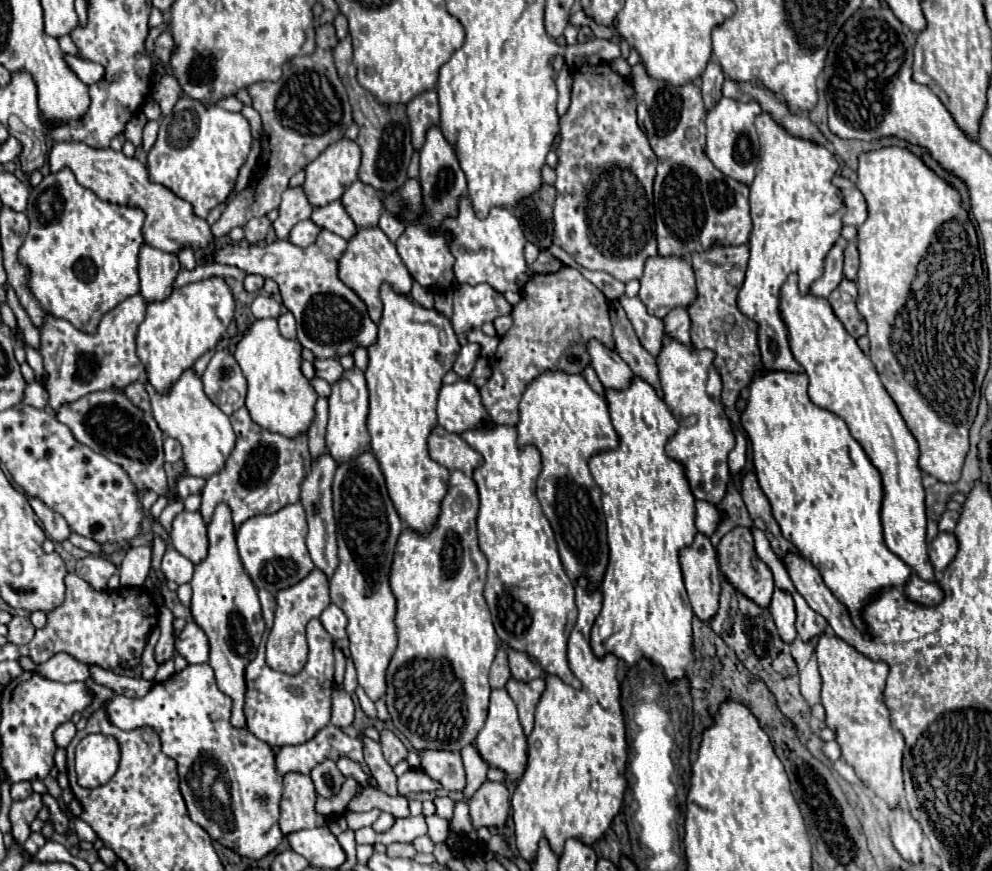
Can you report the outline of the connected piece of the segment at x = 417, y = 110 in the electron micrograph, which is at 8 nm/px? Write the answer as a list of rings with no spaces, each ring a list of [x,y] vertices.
[[[424,91],[418,97],[414,97],[406,105],[410,129],[412,129],[412,145],[416,151],[422,149],[426,131],[432,125],[438,125],[440,121],[440,107],[438,107],[438,97],[436,91]]]

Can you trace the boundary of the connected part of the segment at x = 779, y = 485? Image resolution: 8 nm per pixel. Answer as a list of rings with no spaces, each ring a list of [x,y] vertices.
[[[758,373],[750,383],[750,401],[740,421],[752,441],[754,469],[760,489],[770,501],[772,515],[778,521],[782,535],[820,571],[826,587],[850,613],[852,623],[864,637],[870,637],[862,621],[864,607],[884,589],[904,587],[912,569],[884,543],[880,521],[884,491],[878,469],[870,463],[860,443],[850,435],[846,423],[838,415],[816,407],[806,389],[808,377],[804,373]]]

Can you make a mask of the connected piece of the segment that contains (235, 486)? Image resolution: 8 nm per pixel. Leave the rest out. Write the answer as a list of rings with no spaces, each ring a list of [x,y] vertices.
[[[242,407],[230,417],[234,433],[236,433],[236,447],[226,461],[226,467],[206,479],[206,487],[202,491],[202,507],[200,515],[206,523],[210,523],[214,507],[226,503],[232,511],[234,527],[238,529],[246,519],[260,515],[260,513],[276,513],[278,509],[296,503],[300,499],[300,485],[312,467],[310,453],[308,453],[308,437],[298,435],[294,439],[282,437],[278,433],[270,433],[256,425],[248,411]]]

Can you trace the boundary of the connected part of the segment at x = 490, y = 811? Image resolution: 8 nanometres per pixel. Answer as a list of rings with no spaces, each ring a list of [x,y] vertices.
[[[486,779],[480,785],[480,789],[472,795],[468,805],[470,805],[473,830],[465,834],[465,837],[472,843],[477,843],[477,830],[482,825],[500,827],[506,823],[508,809],[510,809],[510,793],[504,783],[492,783]]]

